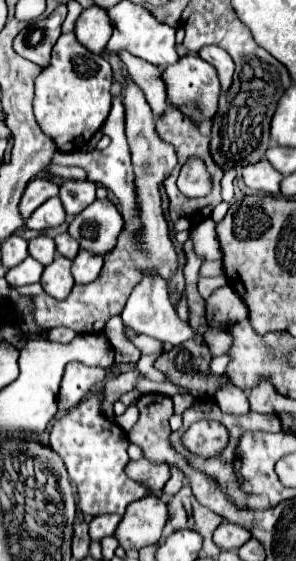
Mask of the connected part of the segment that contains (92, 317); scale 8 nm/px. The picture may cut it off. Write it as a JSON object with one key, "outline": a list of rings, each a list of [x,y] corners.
{"outline":[[[124,76],[124,94],[122,94],[122,104],[126,110],[126,138],[130,144],[130,154],[132,154],[132,166],[134,166],[134,184],[136,184],[136,196],[138,196],[138,218],[140,218],[140,232],[128,232],[122,230],[118,236],[116,246],[112,248],[112,252],[108,252],[104,256],[104,268],[100,272],[100,276],[92,282],[92,284],[76,284],[70,292],[70,296],[66,300],[56,300],[48,294],[38,294],[32,296],[32,304],[34,304],[34,322],[40,330],[52,330],[58,326],[66,326],[70,330],[74,330],[76,334],[98,334],[104,330],[106,322],[112,316],[118,316],[124,310],[124,304],[132,292],[132,288],[136,288],[136,284],[140,284],[140,280],[144,276],[160,276],[166,282],[176,274],[178,268],[178,252],[170,240],[170,230],[168,230],[168,222],[164,218],[162,212],[162,202],[160,202],[160,186],[162,182],[168,178],[168,174],[174,170],[174,166],[178,164],[176,160],[176,148],[172,148],[172,144],[160,140],[158,132],[156,132],[156,124],[154,124],[154,114],[150,104],[144,100],[144,92],[140,92],[138,84],[132,84],[132,80],[128,80],[128,76]]]}

